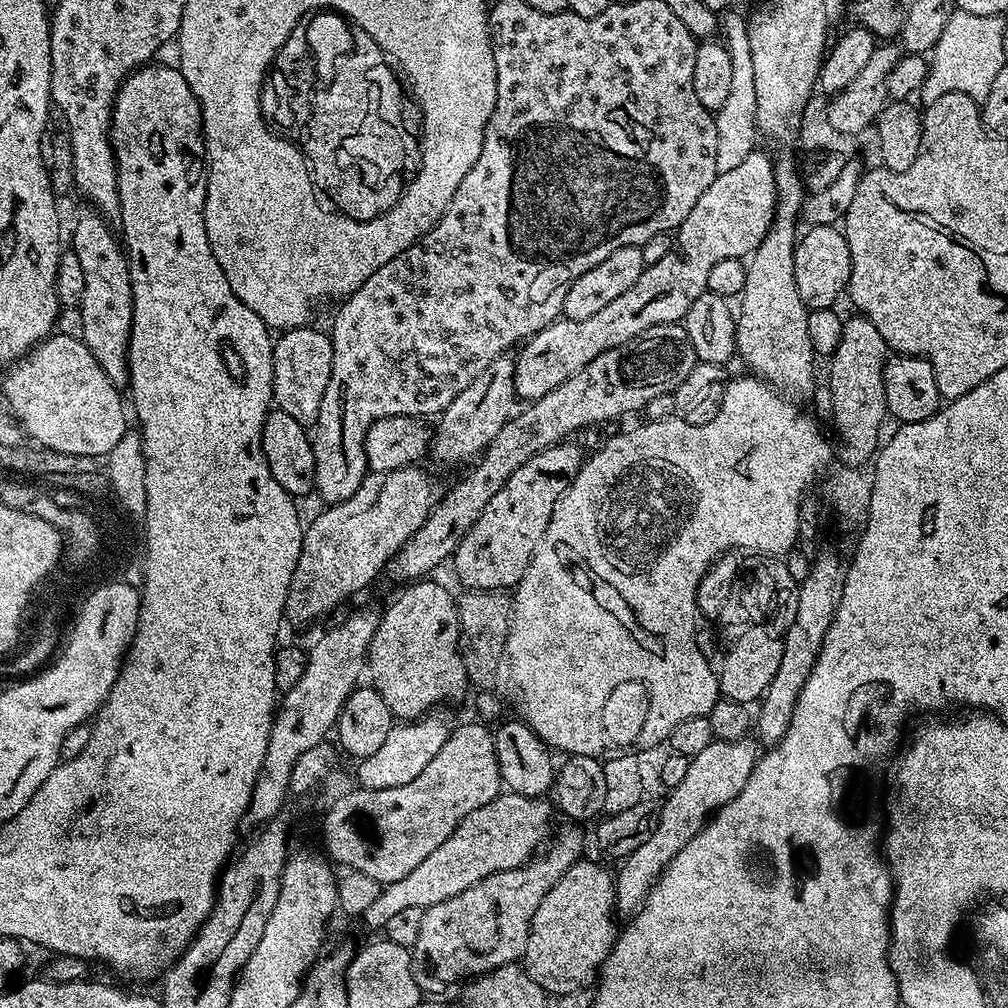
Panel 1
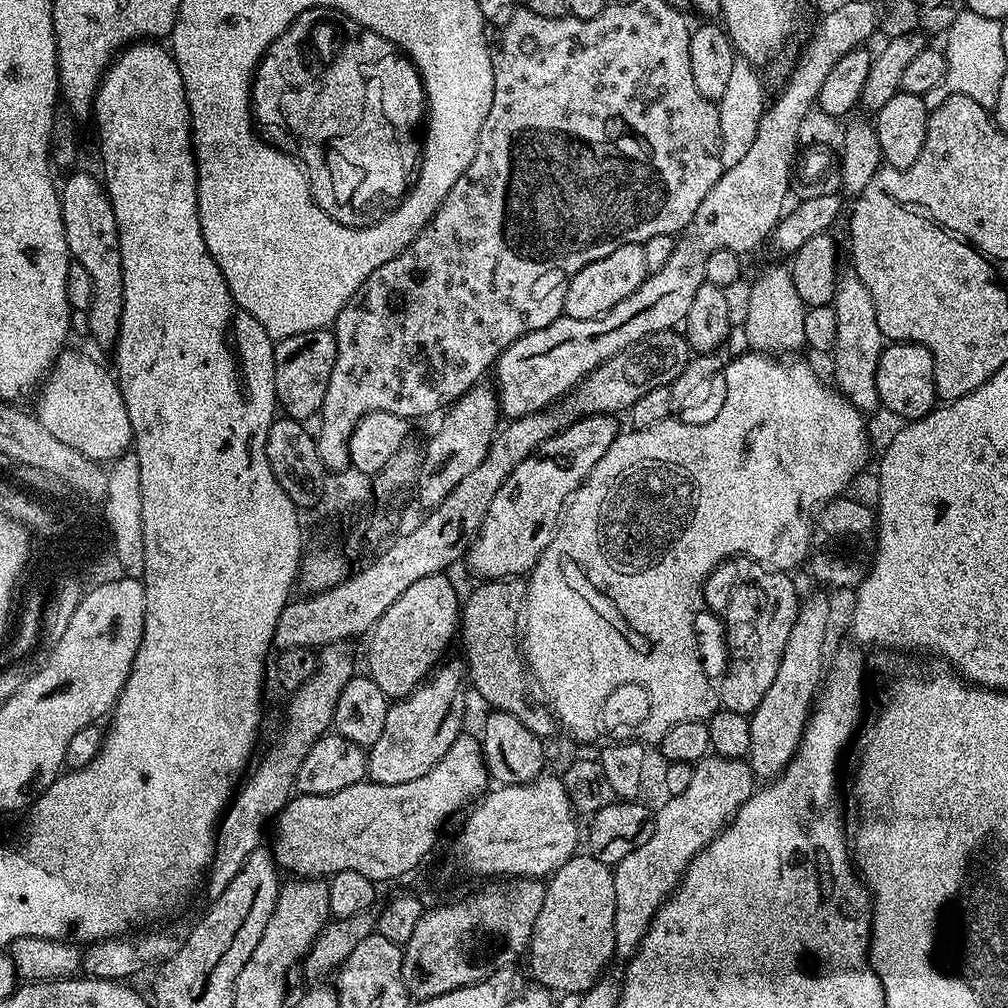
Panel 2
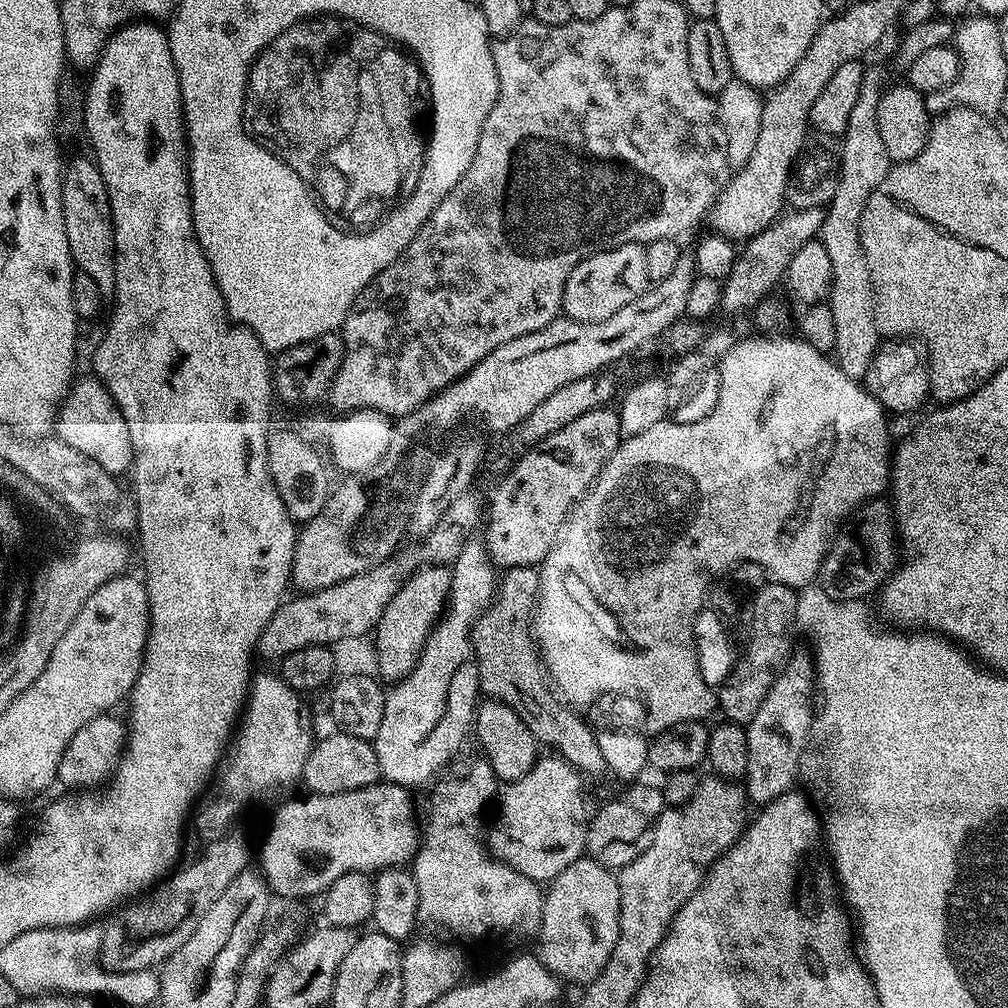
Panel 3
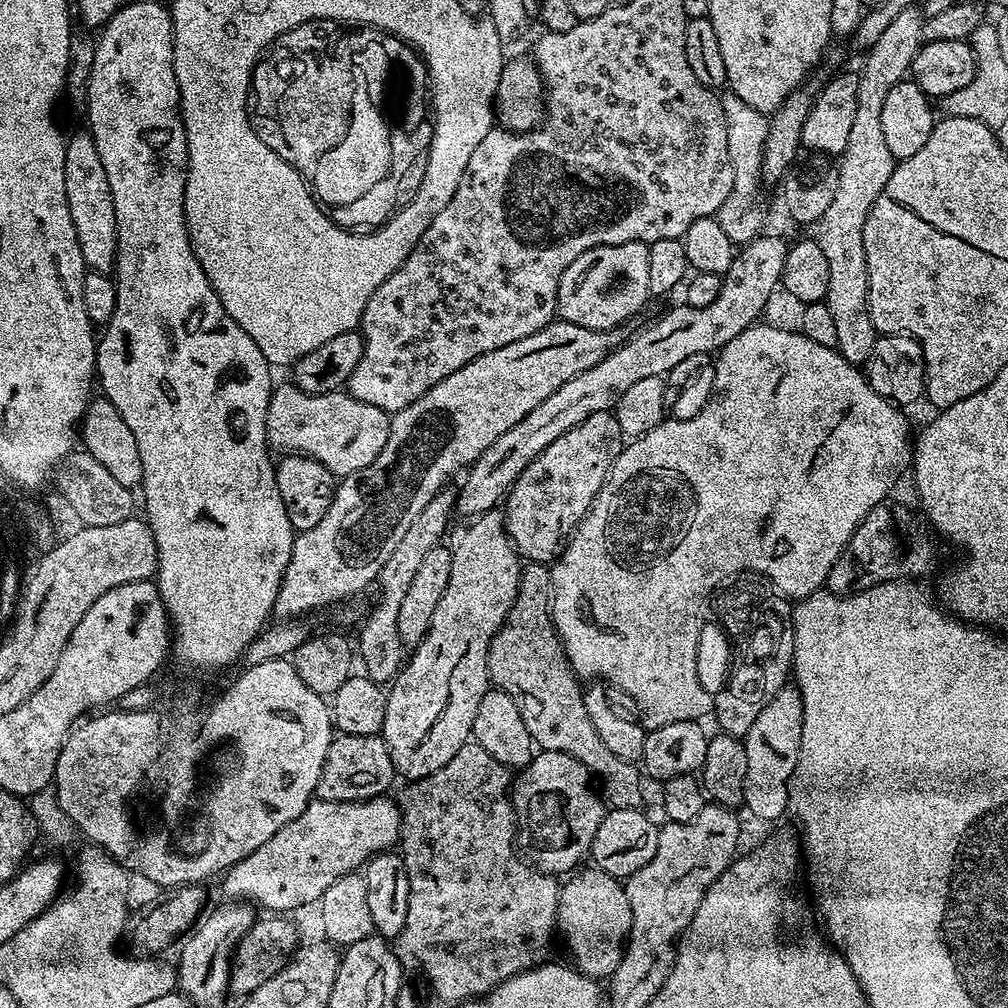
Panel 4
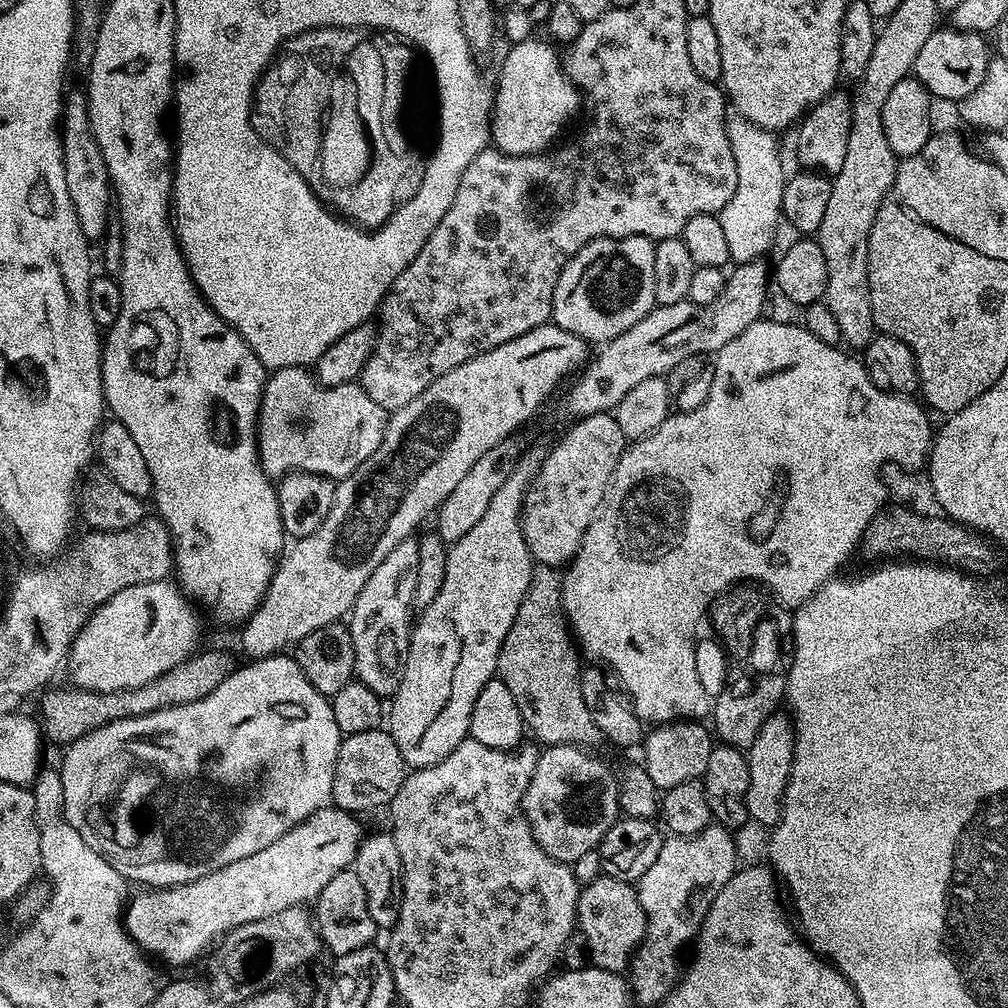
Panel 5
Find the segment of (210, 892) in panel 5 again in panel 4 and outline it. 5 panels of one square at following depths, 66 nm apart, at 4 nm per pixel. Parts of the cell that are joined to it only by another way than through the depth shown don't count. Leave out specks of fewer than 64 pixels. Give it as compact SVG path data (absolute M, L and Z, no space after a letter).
M382 795L350 802L319 798L309 800L306 810L286 822L286 826L282 826L282 830L278 830L278 834L274 834L270 842L258 846L258 850L254 850L223 873L227 899L232 902L251 901L261 909L269 908L267 911L272 914L292 914L288 912L295 908L304 908L307 904L315 905L322 898L322 894L326 894L326 889L332 883L338 882L338 878L342 878L347 872L363 869L370 857L389 851L399 841L400 810L395 799L388 799L387 795Z

